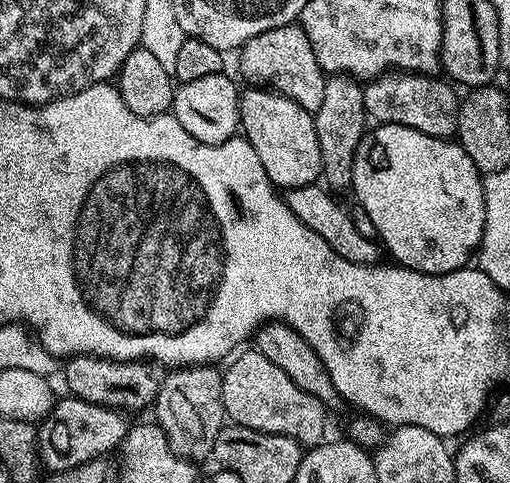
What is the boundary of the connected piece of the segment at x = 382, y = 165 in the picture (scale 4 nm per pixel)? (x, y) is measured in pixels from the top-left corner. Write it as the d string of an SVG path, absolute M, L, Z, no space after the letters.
M379 123L373 129L367 130L356 149L352 169L352 191L358 194L357 206L365 209L368 217L372 217L372 225L376 225L378 230L377 238L385 250L386 247L390 250L390 255L394 258L391 260L397 261L401 266L411 267L414 271L423 271L429 275L443 275L467 266L472 256L479 250L482 230L485 228L485 198L481 194L483 178L482 172L476 169L476 165L472 165L472 157L468 157L468 153L464 153L464 149L453 138L432 137L428 133L420 133L420 129L408 129L408 125Z

